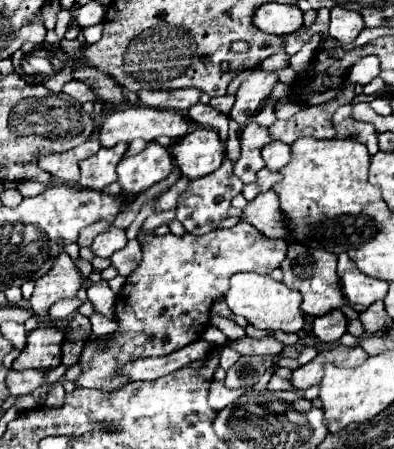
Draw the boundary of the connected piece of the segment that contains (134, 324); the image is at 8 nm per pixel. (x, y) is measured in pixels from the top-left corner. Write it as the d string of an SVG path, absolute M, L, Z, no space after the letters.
M238 222L234 228L214 230L214 232L208 232L208 234L204 234L204 236L196 236L196 234L188 234L188 232L186 232L184 236L176 236L176 234L172 234L172 232L170 232L170 234L164 234L164 236L156 236L154 232L150 232L150 234L142 234L142 232L140 232L138 240L142 240L142 252L144 252L144 254L142 254L142 262L140 262L138 268L126 278L126 284L122 286L120 294L116 296L116 304L114 304L114 316L116 316L116 322L118 322L118 330L114 330L114 332L110 334L110 340L90 338L90 340L86 342L84 350L82 350L82 356L80 356L80 362L78 362L80 368L82 368L82 374L78 376L76 386L80 386L80 388L96 388L96 390L100 390L100 392L104 392L104 394L114 392L114 390L120 390L122 384L128 382L128 380L124 380L124 376L120 376L120 368L122 368L124 364L134 362L134 360L138 360L138 358L166 356L166 354L174 352L176 348L182 348L184 344L192 344L192 340L198 340L198 338L204 334L204 330L208 328L208 324L210 324L210 308L212 308L214 300L220 298L220 296L224 296L224 294L228 292L228 280L230 280L230 276L234 276L234 274L238 274L238 272L270 274L274 268L280 268L282 260L286 258L286 246L288 246L288 242L286 242L284 238L266 238L266 236L262 236L260 232L256 232L256 228L254 228L252 224L248 224L248 222Z

